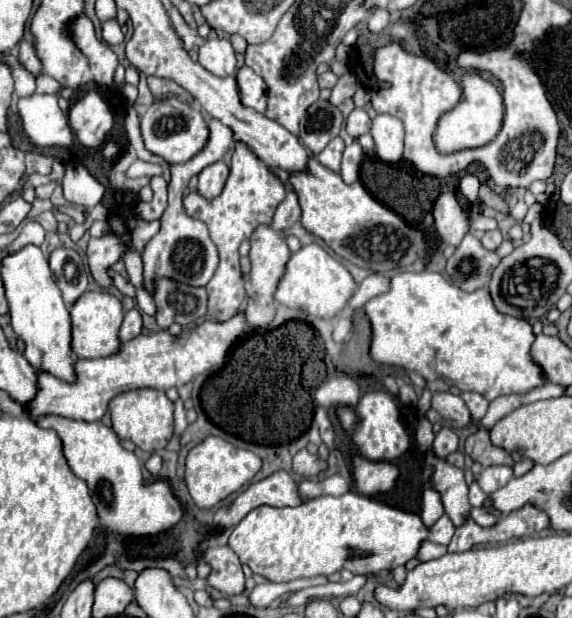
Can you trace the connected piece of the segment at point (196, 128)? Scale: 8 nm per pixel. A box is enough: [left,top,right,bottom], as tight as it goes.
[141,97,209,165]

